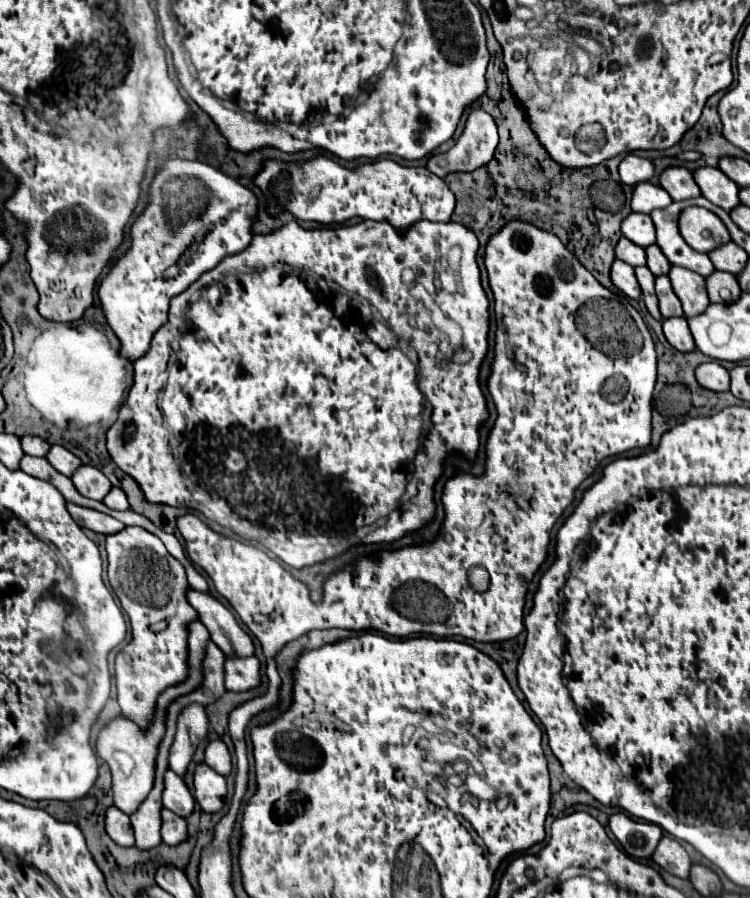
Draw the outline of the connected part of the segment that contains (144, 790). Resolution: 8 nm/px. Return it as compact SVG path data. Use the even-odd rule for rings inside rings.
M116 718L112 720L100 734L96 742L96 754L108 762L112 770L112 790L114 790L114 806L132 816L140 804L148 798L150 790L154 788L154 774L156 774L156 758L158 758L158 746L164 738L164 732L152 728L148 732L140 732L136 724L128 718Z

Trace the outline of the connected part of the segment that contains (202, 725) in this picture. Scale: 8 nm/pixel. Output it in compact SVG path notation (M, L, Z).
M190 704L178 718L178 732L176 740L170 750L170 768L178 776L186 776L188 764L192 762L192 756L198 748L198 744L208 742L210 734L210 720L200 704Z

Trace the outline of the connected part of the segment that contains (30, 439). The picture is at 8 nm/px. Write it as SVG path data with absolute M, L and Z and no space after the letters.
M22 436L22 448L30 456L46 456L50 450L50 444L40 436Z

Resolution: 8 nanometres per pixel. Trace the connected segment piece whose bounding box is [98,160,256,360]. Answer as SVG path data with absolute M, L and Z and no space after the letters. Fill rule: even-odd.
M188 160L166 162L164 170L160 170L152 182L148 208L130 230L132 248L114 264L98 290L106 320L122 342L124 358L136 360L144 356L144 352L150 348L154 332L168 322L172 296L184 292L204 272L216 268L226 256L238 254L250 244L250 224L254 214L256 196L214 166ZM172 178L198 180L208 192L206 206L178 222L170 220L166 212L170 204L164 184Z

